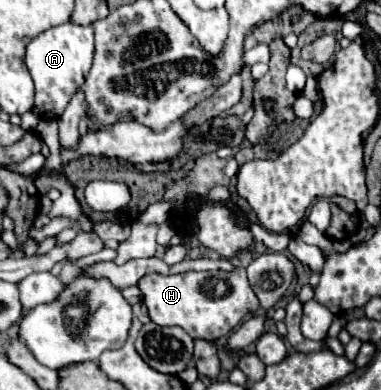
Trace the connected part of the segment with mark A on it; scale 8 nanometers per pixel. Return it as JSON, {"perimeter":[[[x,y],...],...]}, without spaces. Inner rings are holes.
{"perimeter":[[[66,23],[52,27],[32,39],[26,47],[26,65],[36,85],[34,113],[42,119],[58,119],[70,103],[74,91],[84,85],[94,57],[94,29]]]}

